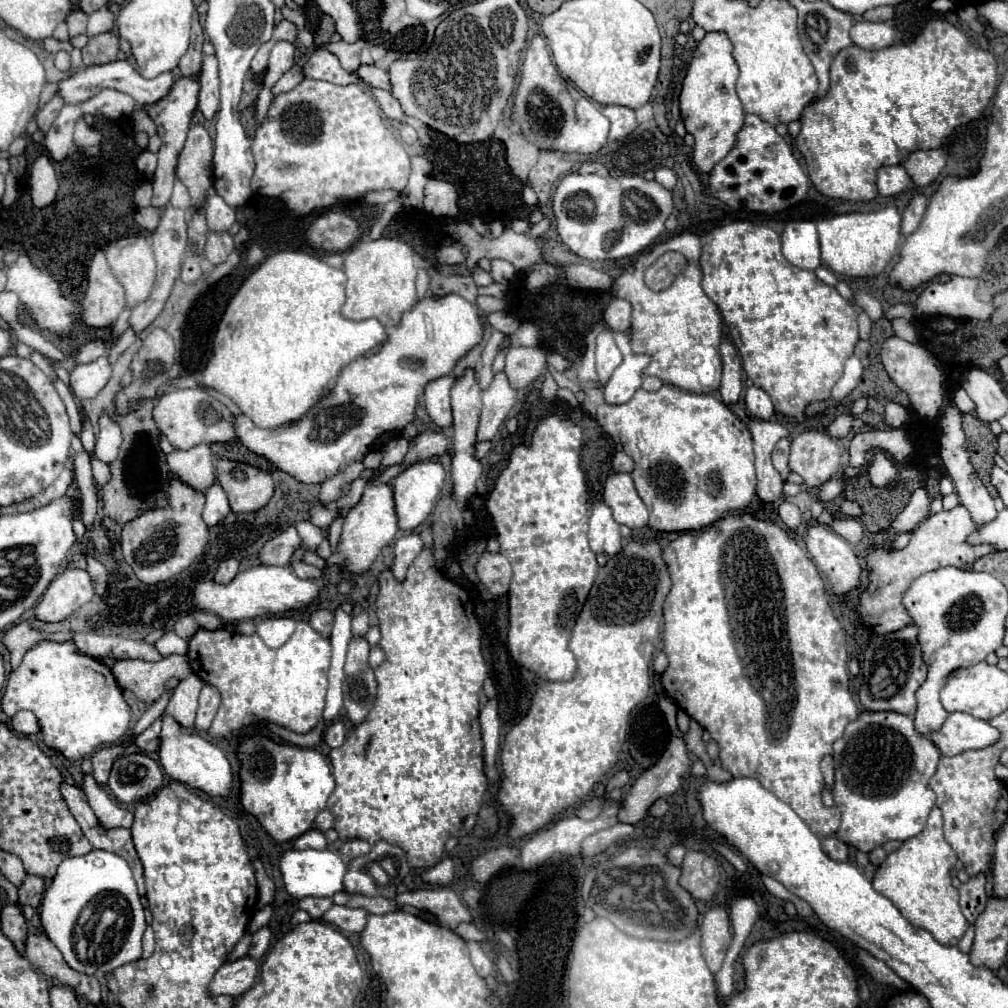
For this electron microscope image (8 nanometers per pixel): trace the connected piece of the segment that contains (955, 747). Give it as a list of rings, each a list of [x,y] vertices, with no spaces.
[[[951,712],[939,732],[931,732],[931,742],[943,756],[955,756],[965,750],[985,748],[999,740],[999,730],[989,722],[965,712]]]

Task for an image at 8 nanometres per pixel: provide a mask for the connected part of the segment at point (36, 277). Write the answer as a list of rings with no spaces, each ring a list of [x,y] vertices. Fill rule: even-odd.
[[[23,254],[13,266],[5,268],[5,274],[7,274],[7,290],[13,290],[19,294],[19,300],[31,310],[39,328],[47,328],[57,334],[67,334],[71,330],[71,324],[75,322],[75,316],[77,316],[77,306],[75,302],[63,296],[59,282],[51,272],[33,266],[31,260]]]

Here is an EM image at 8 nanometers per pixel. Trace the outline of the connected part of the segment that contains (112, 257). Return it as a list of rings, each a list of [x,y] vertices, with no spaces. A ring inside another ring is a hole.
[[[131,236],[111,242],[105,248],[107,264],[125,290],[127,308],[133,310],[151,294],[155,282],[155,256],[145,236]]]

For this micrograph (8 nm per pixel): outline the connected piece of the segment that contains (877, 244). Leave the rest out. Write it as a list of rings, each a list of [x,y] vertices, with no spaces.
[[[895,206],[877,212],[842,213],[817,222],[821,260],[835,272],[847,278],[871,278],[885,270],[901,242],[901,216]]]

